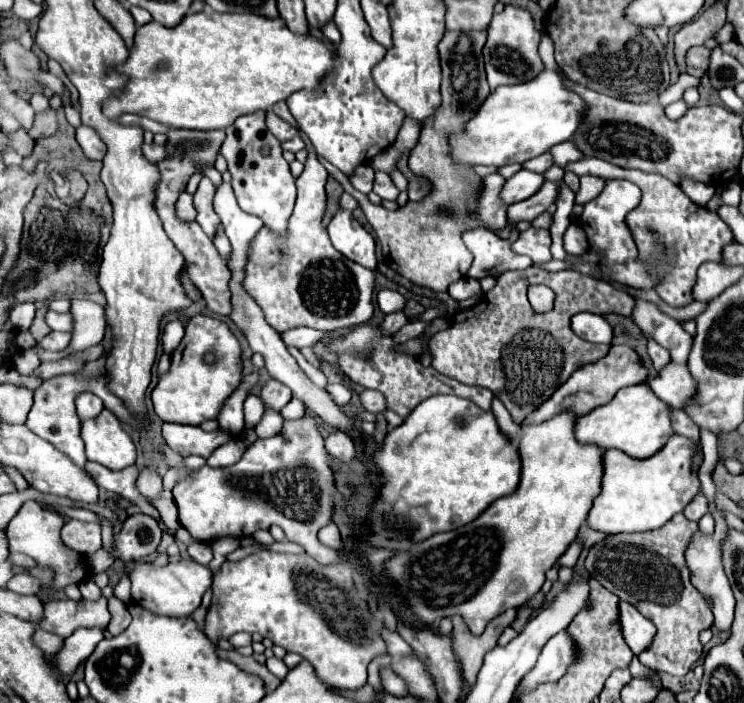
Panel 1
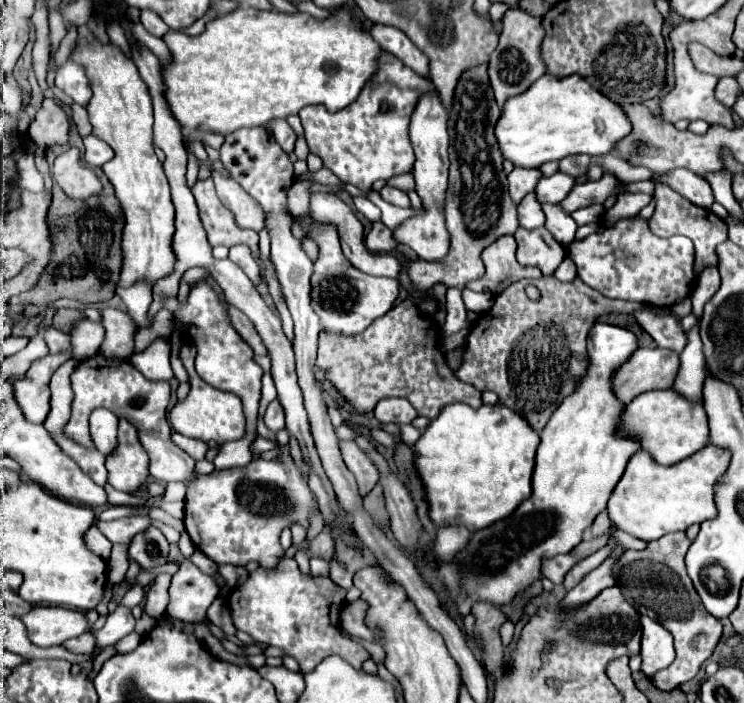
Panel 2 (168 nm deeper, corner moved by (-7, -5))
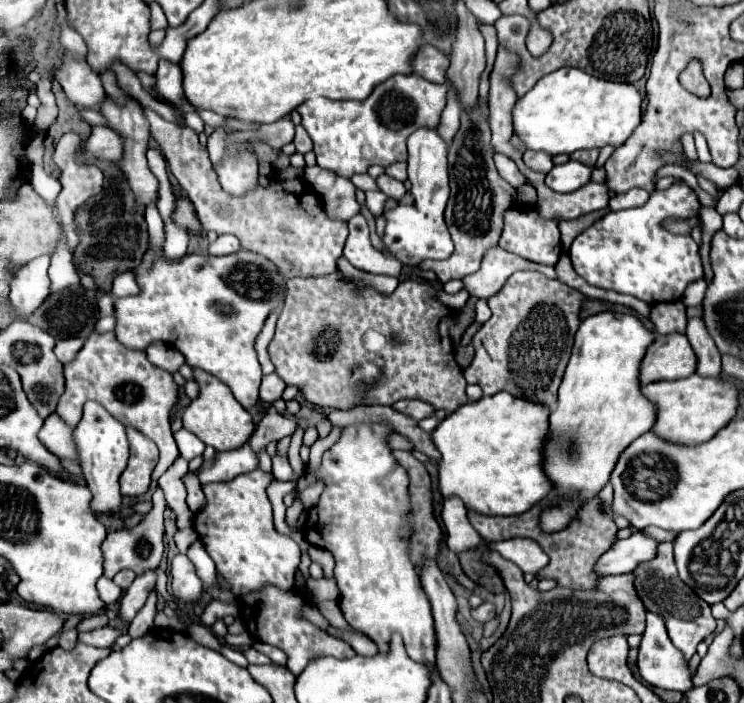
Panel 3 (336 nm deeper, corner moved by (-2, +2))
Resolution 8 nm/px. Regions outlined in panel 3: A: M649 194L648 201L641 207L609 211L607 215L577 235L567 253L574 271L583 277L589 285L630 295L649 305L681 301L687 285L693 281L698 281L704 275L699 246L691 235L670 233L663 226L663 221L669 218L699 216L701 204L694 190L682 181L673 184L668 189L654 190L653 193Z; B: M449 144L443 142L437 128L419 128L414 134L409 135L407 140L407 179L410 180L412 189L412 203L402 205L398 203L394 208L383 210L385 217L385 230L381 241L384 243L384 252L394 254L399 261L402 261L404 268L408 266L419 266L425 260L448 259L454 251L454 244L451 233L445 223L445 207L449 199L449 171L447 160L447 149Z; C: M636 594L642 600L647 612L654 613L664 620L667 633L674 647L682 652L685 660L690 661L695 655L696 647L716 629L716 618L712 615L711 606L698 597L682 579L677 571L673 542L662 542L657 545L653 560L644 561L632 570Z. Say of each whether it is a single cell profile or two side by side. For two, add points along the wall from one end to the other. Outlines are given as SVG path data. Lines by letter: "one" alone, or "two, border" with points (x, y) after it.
A: one
B: one
C: one

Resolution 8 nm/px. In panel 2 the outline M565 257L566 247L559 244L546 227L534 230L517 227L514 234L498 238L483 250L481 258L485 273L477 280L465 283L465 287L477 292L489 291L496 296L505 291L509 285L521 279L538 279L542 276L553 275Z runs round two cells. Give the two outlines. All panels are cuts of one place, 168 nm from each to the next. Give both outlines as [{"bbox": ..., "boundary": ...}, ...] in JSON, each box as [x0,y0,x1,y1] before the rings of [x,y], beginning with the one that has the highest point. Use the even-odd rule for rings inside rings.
[{"bbox":[512,227,566,276],"boundary":[[[517,227],[512,234],[516,240],[516,260],[523,266],[539,268],[542,276],[551,276],[563,263],[566,247],[559,244],[546,227],[526,230]]]},{"bbox":[465,235,541,296],"boundary":[[[513,235],[502,236],[487,246],[481,255],[485,267],[483,277],[465,283],[465,287],[477,292],[489,291],[496,296],[521,279],[541,278],[539,268],[519,264],[516,260],[516,248]]]}]

